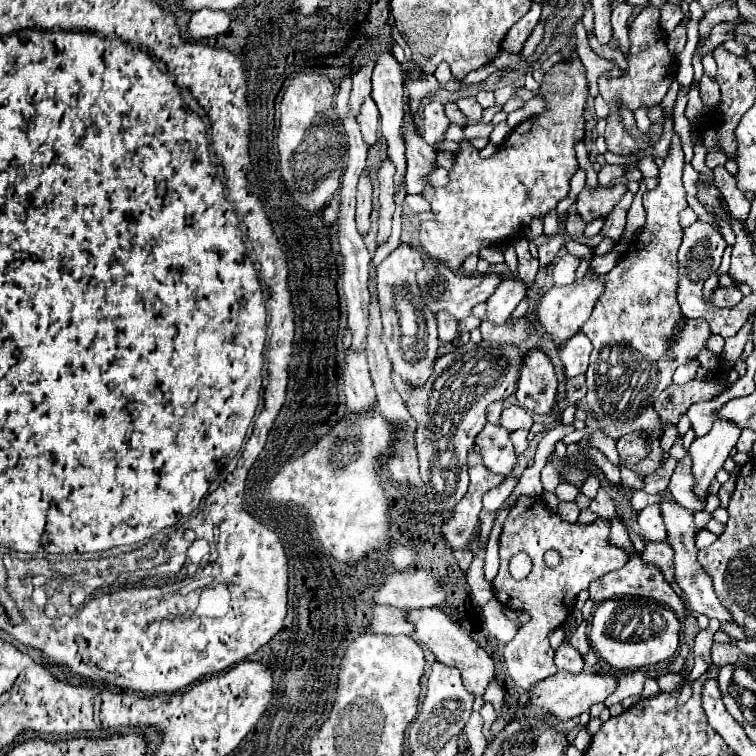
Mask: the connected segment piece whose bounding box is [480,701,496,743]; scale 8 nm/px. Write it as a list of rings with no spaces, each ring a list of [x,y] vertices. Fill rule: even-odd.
[[[486,701],[486,703],[482,705],[480,715],[482,715],[482,719],[484,719],[483,733],[486,735],[488,743],[491,743],[495,736],[490,731],[490,725],[492,725],[494,719],[496,719],[496,711],[494,711],[494,707],[492,707],[490,701]]]

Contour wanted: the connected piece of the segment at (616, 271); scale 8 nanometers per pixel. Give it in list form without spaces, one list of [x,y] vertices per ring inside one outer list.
[[[674,133],[670,155],[660,167],[660,183],[654,191],[646,191],[642,197],[646,211],[644,227],[618,265],[606,275],[596,275],[604,283],[604,293],[598,297],[592,315],[580,329],[594,345],[586,371],[586,405],[602,427],[602,433],[608,437],[620,439],[622,435],[640,431],[648,439],[650,453],[640,459],[636,467],[640,477],[656,473],[666,461],[660,445],[660,417],[656,417],[656,411],[652,409],[656,397],[672,383],[676,367],[694,363],[696,355],[712,337],[706,319],[684,319],[684,325],[678,329],[684,315],[676,301],[676,251],[684,235],[680,213],[688,207],[682,185],[682,167],[684,153],[680,139]]]

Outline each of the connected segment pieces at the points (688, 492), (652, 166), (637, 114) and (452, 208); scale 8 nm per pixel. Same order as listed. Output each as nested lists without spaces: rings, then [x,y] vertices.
[[[686,455],[674,469],[674,475],[670,477],[670,491],[674,495],[674,499],[684,505],[686,509],[690,511],[698,511],[698,509],[704,509],[706,503],[702,503],[694,493],[692,493],[692,485],[694,485],[694,479],[692,479],[692,473],[690,473],[690,457]]]
[[[648,155],[648,157],[644,157],[642,161],[640,161],[640,171],[642,171],[642,175],[644,177],[656,177],[658,175],[658,167],[656,167],[656,163],[654,163],[654,155]]]
[[[640,107],[634,112],[634,118],[638,129],[647,133],[650,130],[650,125],[652,124],[648,118],[648,107]]]
[[[572,47],[570,57],[566,61],[556,63],[542,79],[540,89],[536,91],[536,97],[544,99],[546,109],[526,121],[522,121],[518,127],[512,129],[512,133],[506,137],[502,145],[496,147],[492,157],[482,159],[480,151],[470,141],[458,141],[458,151],[454,155],[454,165],[448,171],[448,185],[434,189],[424,187],[420,193],[428,203],[430,211],[434,213],[432,221],[426,221],[420,225],[420,247],[432,257],[450,267],[452,271],[458,271],[466,257],[480,255],[486,247],[506,249],[512,241],[520,239],[524,229],[530,227],[532,219],[544,217],[548,211],[556,207],[558,201],[562,201],[570,193],[570,179],[578,169],[576,161],[576,145],[584,139],[584,119],[582,111],[588,99],[588,81],[586,81],[586,69],[580,61],[576,47]]]

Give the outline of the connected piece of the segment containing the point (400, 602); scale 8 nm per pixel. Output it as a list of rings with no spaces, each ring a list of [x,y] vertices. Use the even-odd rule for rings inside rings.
[[[396,571],[376,587],[372,595],[374,605],[390,605],[398,609],[440,607],[446,593],[440,589],[438,579],[428,571]]]

